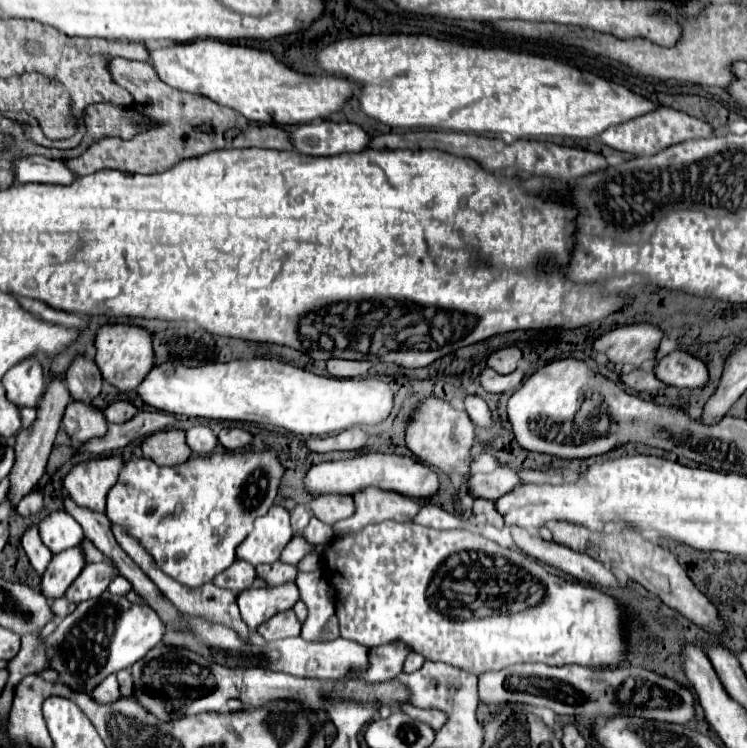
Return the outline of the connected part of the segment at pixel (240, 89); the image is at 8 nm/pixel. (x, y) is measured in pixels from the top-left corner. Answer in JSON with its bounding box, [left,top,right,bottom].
[150,40,354,126]

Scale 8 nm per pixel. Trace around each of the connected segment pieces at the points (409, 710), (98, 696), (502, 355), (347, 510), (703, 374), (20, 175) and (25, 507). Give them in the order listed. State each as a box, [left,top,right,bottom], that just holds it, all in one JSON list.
[[398,704,446,730],[92,674,122,704],[488,348,522,374],[310,496,354,524],[656,352,710,390],[12,156,76,184],[16,490,44,516]]

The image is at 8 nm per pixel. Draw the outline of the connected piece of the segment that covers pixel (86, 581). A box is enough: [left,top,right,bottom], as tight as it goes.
[66,562,116,604]

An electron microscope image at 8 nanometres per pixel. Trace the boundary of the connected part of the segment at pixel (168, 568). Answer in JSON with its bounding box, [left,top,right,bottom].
[106,452,284,588]

